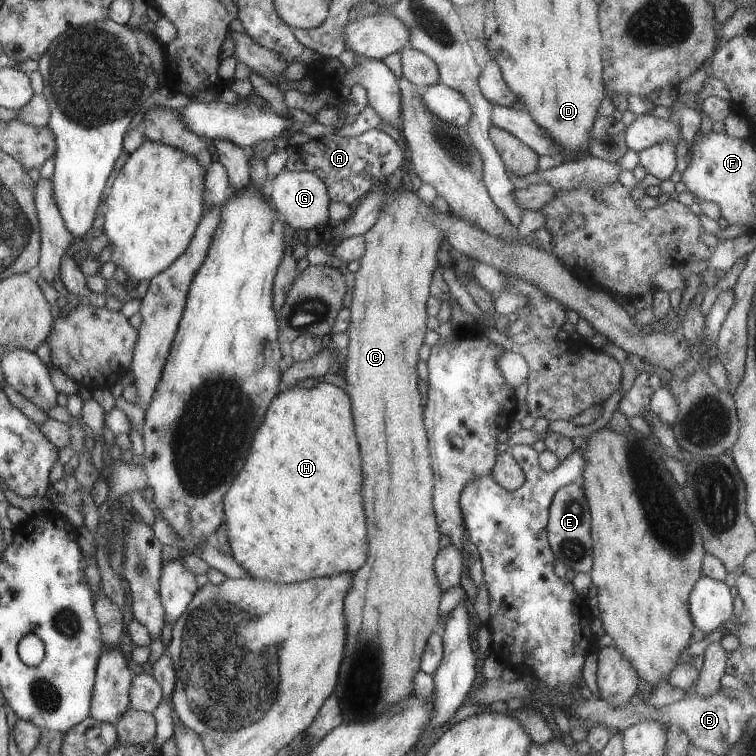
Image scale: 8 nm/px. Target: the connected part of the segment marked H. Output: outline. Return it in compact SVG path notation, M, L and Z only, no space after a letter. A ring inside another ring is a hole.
M325 381L312 388L295 387L278 393L256 430L244 470L224 494L223 522L231 546L230 555L254 579L268 578L280 584L282 580L302 582L344 570L356 572L366 562L366 518L360 496L362 464L350 398L346 394L342 388Z

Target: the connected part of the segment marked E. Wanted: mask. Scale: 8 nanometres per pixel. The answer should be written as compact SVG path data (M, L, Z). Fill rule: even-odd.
M570 482L562 486L554 495L549 505L548 536L555 558L560 560L567 569L572 568L577 573L590 574L592 570L592 536L590 536L590 508L583 486L579 482Z

